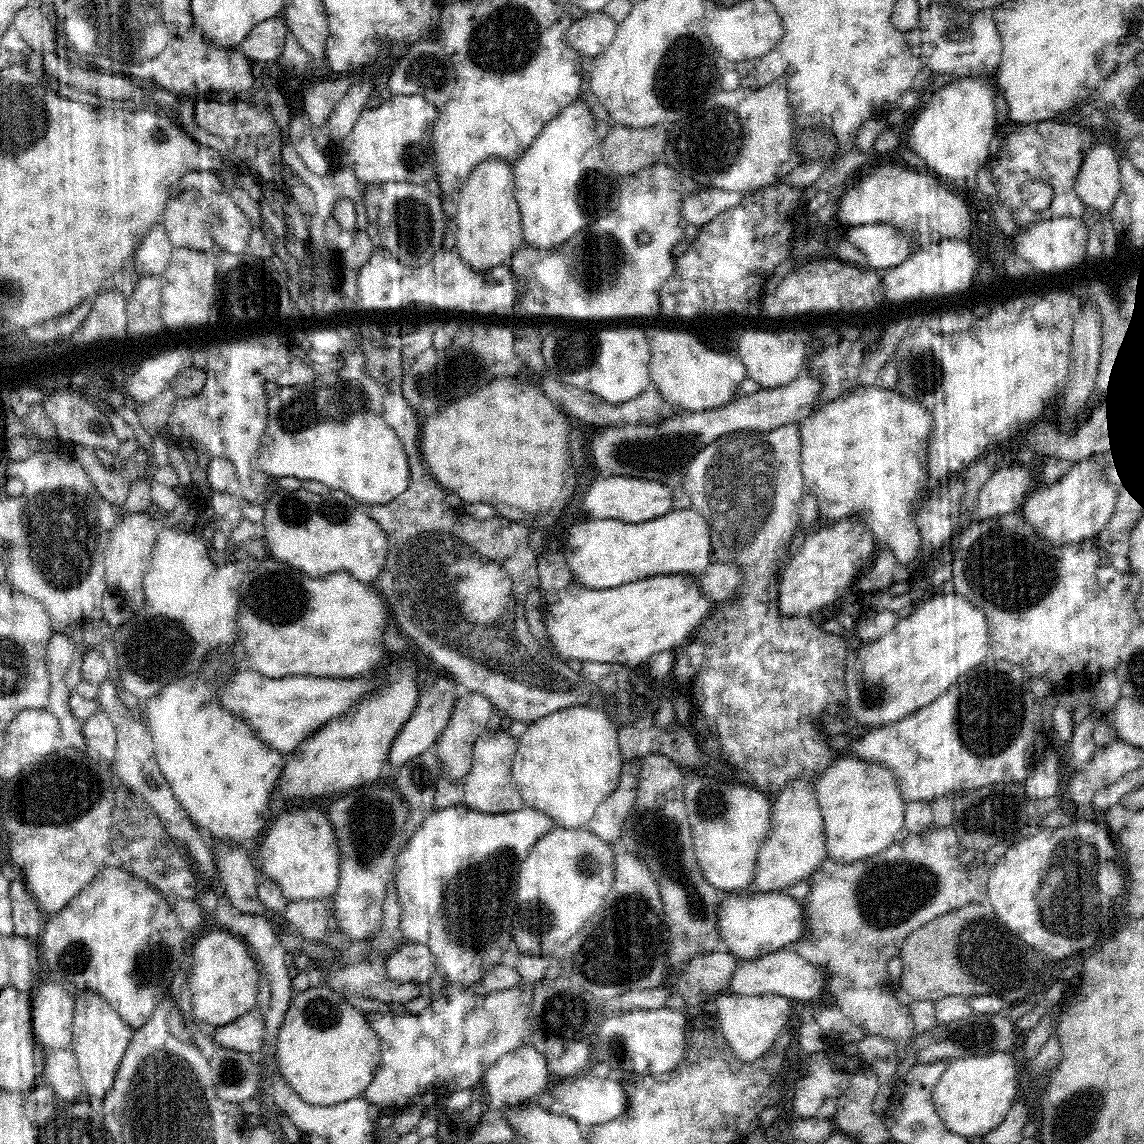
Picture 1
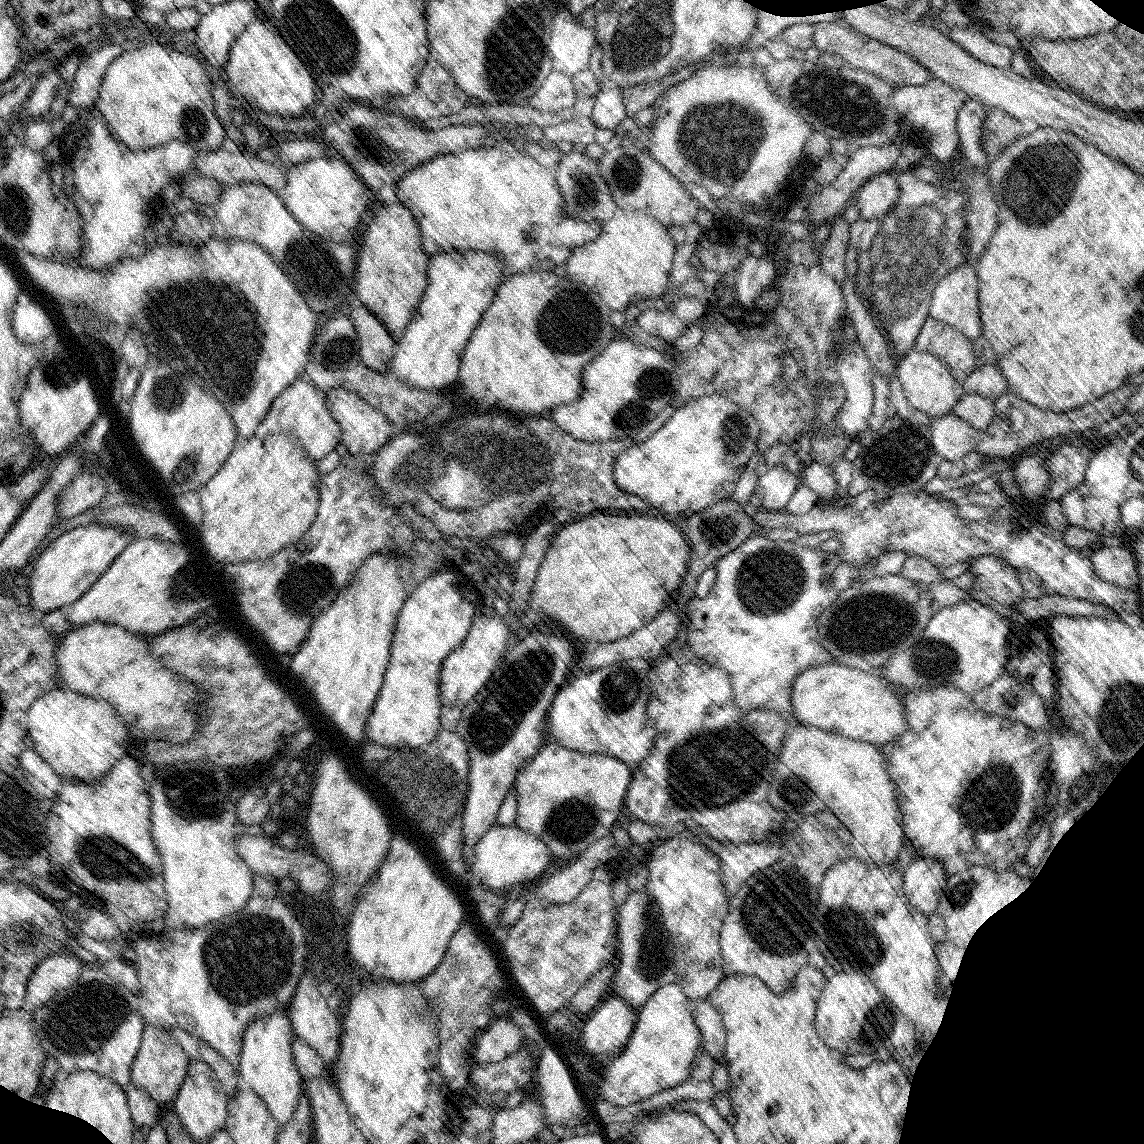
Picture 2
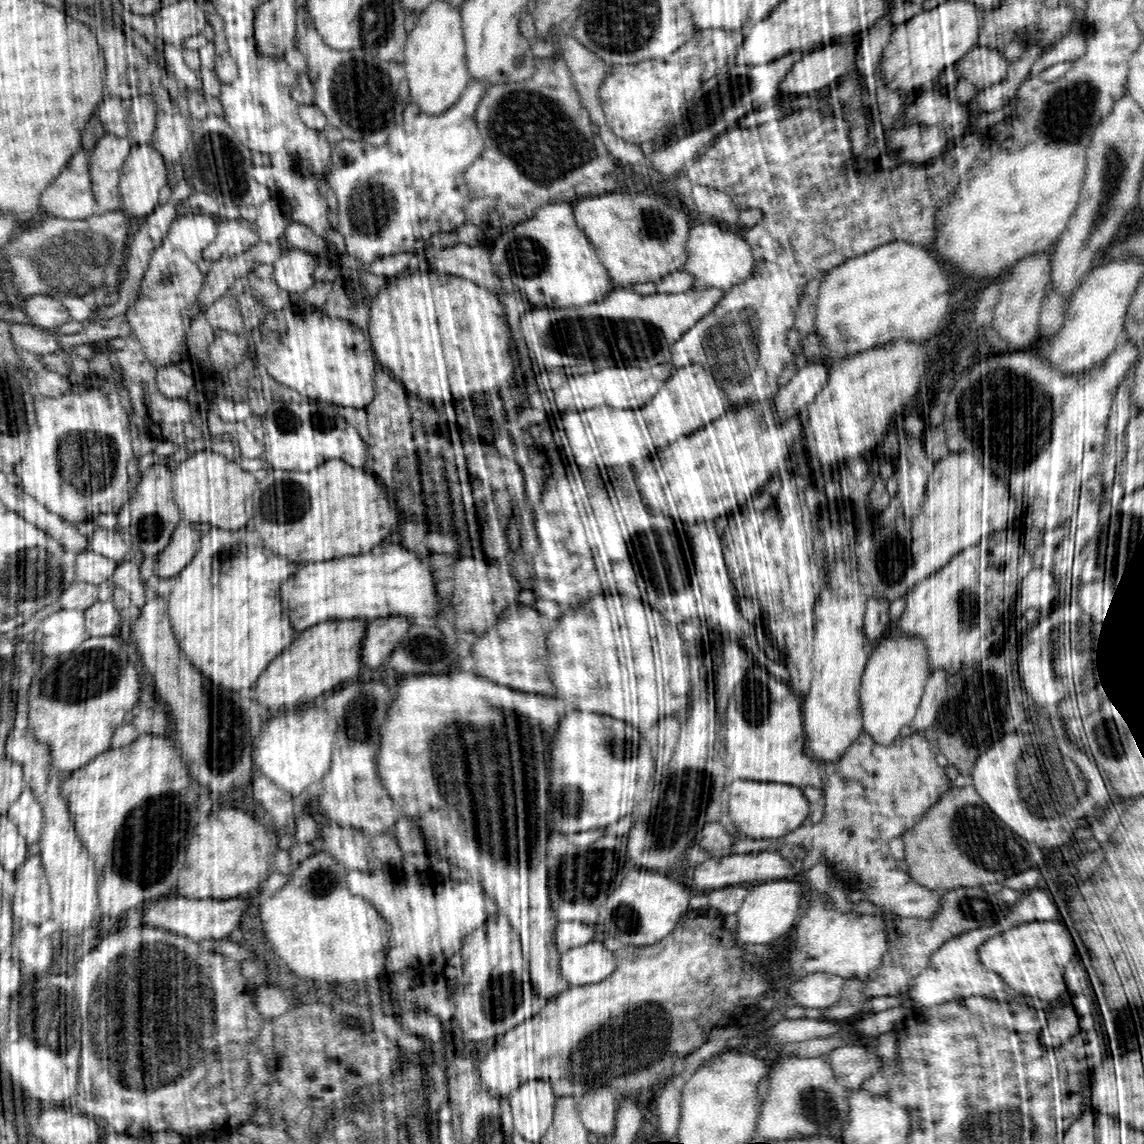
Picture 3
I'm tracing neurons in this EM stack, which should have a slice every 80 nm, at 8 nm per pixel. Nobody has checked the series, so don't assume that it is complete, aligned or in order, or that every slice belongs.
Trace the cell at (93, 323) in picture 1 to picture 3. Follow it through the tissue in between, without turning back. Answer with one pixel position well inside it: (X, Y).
(72, 197)

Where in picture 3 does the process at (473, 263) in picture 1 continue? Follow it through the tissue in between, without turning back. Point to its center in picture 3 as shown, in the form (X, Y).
(436, 54)

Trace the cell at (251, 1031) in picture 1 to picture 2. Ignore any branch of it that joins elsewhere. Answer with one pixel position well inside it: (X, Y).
(216, 31)

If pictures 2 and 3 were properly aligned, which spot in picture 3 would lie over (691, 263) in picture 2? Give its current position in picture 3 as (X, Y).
(190, 439)

